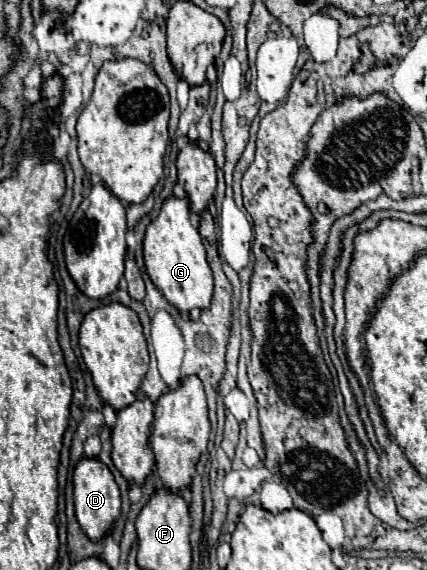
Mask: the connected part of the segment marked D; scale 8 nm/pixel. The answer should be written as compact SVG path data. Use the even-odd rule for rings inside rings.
M83 458L75 468L73 484L75 484L73 496L75 496L77 522L91 542L99 542L113 530L121 514L121 498L119 498L119 488L115 484L115 478L103 462L95 458Z

